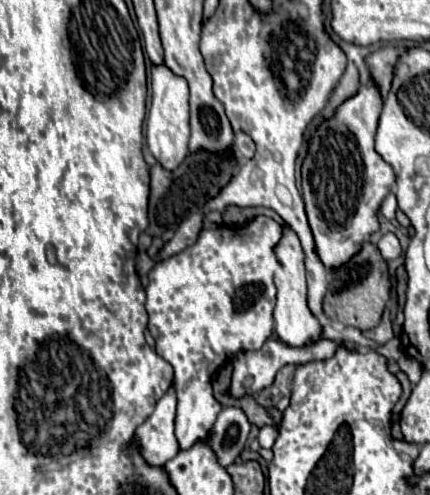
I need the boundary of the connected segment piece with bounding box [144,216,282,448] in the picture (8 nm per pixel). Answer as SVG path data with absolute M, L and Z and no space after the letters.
M258 216L242 228L220 226L216 230L202 230L196 244L156 262L148 274L150 282L144 302L148 312L148 330L156 340L156 352L174 368L174 384L178 394L176 438L180 448L190 448L194 440L200 440L214 426L214 420L222 410L212 396L213 362L226 362L238 352L262 348L266 336L274 332L274 270L278 268L278 262L274 260L274 244L278 244L278 236L282 236L280 224L266 216Z

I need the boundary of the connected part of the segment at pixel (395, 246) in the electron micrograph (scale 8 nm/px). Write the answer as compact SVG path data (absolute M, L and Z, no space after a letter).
M388 232L388 234L384 234L384 236L380 238L378 248L380 248L380 252L382 252L384 258L398 258L400 252L402 252L402 250L400 250L400 242L398 242L398 238L396 238L392 232Z

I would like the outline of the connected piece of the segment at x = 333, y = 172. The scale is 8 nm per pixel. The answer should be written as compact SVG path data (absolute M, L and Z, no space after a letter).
M368 78L360 84L354 96L336 108L332 118L318 124L308 142L308 154L302 162L302 198L314 234L314 252L326 270L344 266L360 252L362 242L380 230L378 210L396 182L392 166L374 150L380 112L380 88Z

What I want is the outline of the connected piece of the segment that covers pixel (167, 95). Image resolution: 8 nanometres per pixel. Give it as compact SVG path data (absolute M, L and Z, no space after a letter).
M166 66L152 68L152 106L146 126L146 142L152 156L162 164L164 170L176 170L188 154L188 84L180 76L174 76Z

